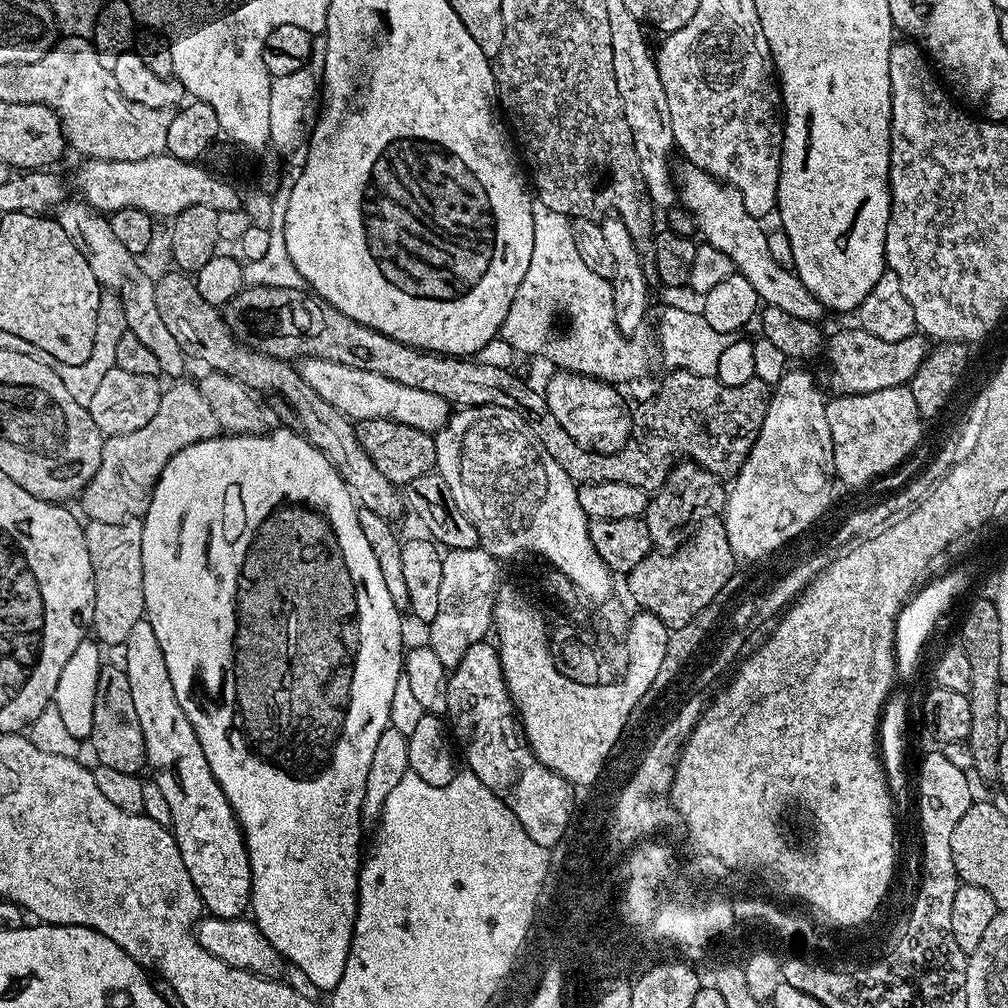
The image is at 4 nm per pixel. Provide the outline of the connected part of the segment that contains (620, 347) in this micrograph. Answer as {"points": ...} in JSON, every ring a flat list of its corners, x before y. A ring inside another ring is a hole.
{"points":[[539,202,533,203,532,213,534,251,530,254,530,267,526,269,526,278,522,278,522,286,518,286,518,294,514,294,514,302,510,302,499,339,504,339,516,352,545,356,563,371,593,376,613,386,624,386,627,380,646,375,647,354,632,344,636,342,622,335,616,325,612,281,598,278,598,274,578,258,569,217],[560,312,568,319,568,329,556,336,552,327]]}

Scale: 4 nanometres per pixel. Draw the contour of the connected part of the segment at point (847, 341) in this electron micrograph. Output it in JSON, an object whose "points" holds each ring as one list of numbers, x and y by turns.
{"points":[[859,326,844,328,826,342,826,356,830,358,828,386,833,395,876,393,878,390,899,388,907,385,927,356,929,339,923,333,915,332,898,342,887,342,877,338]]}

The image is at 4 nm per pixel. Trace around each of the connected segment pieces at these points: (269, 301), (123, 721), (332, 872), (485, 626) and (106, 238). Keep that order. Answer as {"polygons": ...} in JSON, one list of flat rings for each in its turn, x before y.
{"polygons":[[[245,286,228,304,223,306,222,315,228,324,228,329,236,335,237,340,241,340,247,348,252,348,256,352,268,354,270,358,275,360,287,360,289,362,299,362,301,360,309,360,310,358,320,358,326,362,338,362,341,366,354,366,354,370,370,370,370,374,382,374,382,378,390,378,390,382,398,382,398,386,414,386,418,390,430,390,430,394,438,394,442,398,446,398,449,405,459,406,460,408,477,408,485,404,486,406,502,406,502,410,514,410,514,414,518,414,518,418,522,418,522,422,526,422,526,426,530,426,530,430,534,430,534,438,538,438,538,442,542,442,542,446,546,446,546,454,550,454,550,458,554,458,554,462,558,462,558,466,562,466,562,470,566,470,569,478,576,481,577,485,593,484,594,482,630,482,630,486,638,486,646,493,653,493,660,488,665,482,668,475,673,470,678,458,687,458,693,464,701,464,706,470,710,470,716,476,721,478,735,477,736,473,746,462,746,458,750,454,750,450,754,446,754,442,758,438,758,430,762,430,762,422,768,413,768,403,772,397,772,388,764,381,751,380,750,382,742,382,742,386,726,386,715,376,703,376,702,374,694,374,685,368,671,369,667,374,668,377,660,384,660,389,656,392,653,400,648,400,644,404,644,424,648,428,644,428,640,432,640,440,637,438,629,439,622,450,618,450,609,456,594,454,588,448,578,446,578,442,574,442,574,438,570,438,570,434,566,434,566,430,562,430,562,426,558,422,558,418,554,418,554,414,550,414,550,406,544,400,543,391,528,388,528,384,524,380,519,380,512,372,507,372,504,368,499,368,496,364,479,364,476,358,457,358,455,356,442,356,431,352,422,352,418,348,411,348,408,344,398,342,394,338,390,338,386,334,382,334,373,328,362,326,358,322,354,322,354,318,346,318,346,314,342,314,342,310,338,310,334,306,330,306,325,300,321,300,319,296,304,288,274,288,270,286,250,288]],[[105,663,98,674,98,694,94,694,94,722,90,737,96,764,122,770,122,774,137,774,146,764,146,742,138,723,138,710,130,691,130,678,119,663]],[[288,426,273,427,271,431,262,436,237,436,235,434,221,434,212,440,203,440,194,446,186,446,178,454,166,462,162,474,154,488,152,501,142,517,142,586,144,587,144,611,150,626,154,626,154,634,162,646,162,654,166,654,166,670,170,670,170,686,174,686,174,694,178,698,178,706,190,718,190,726,194,726,194,734,198,734,198,746,202,746,202,754,206,754,206,762,210,762,210,770,222,786,222,794,230,802,236,812,236,821,240,823,240,830,244,833,244,844,248,848,250,870,252,871,252,902,250,905,251,919,255,920,258,930,266,934,270,946,278,950,288,964,298,966,298,970,310,977,310,982,321,990,331,990,338,986,342,978,342,970,346,970,346,958,350,954,352,945,352,931,356,925,356,897,360,891,360,870,362,855,360,856,360,820,364,816,364,799,366,798,366,778,370,774,370,762,374,762,374,750,378,746,378,738,390,727,390,698,394,698,394,686,398,675,398,662,403,661,406,655,406,643,400,633,401,609,394,606,390,593,386,591,386,582,382,579,382,570,378,570,378,558,374,558,374,550,370,550,370,542,362,534,362,526,358,526,358,505,352,498,352,492,346,482,334,470,334,466,316,447,305,439,299,431,291,432]],[[479,546,470,550,448,550,443,553,443,557,438,614,434,614,434,618,427,625,426,644,434,650,434,654,438,654,442,666,451,670,462,662,470,646,485,639,493,631,492,615,496,605,496,589,502,584,501,565,496,557]],[[68,198,55,209,54,219,62,226,62,230,66,230,66,234,70,234,70,238,78,246,78,250,82,250,82,258,86,258,87,264,90,265,90,270,94,270,94,278,98,278,101,289,120,297,122,310,126,310,126,326,128,327,128,331,132,332,155,355,161,373,164,376,172,376,168,378,183,377,180,375,184,372,186,357,182,346,178,346,178,342,174,339,174,334,170,334,169,328,164,325,164,321,160,317,158,302,154,302,154,290,156,286,153,277,148,277,136,265,139,264,137,257,132,256,130,250,126,250,126,246,122,246,122,242,118,242,118,237,114,234,114,230,110,230,108,216,92,208,83,199,76,198,76,200,69,200]]]}

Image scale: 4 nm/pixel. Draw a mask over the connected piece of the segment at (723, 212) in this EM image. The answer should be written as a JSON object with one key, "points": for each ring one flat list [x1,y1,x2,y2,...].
{"points":[[684,162,679,165,674,179,678,189,679,203,696,219,696,231,703,243,714,246,730,258,733,269,754,286,761,301,767,306,778,306,778,310,786,310,786,314,794,314,794,318,820,322,826,315,826,309,806,286,789,269,783,268,774,260,769,251,768,232,754,214,746,210,742,202,742,194,738,194,722,180,714,180,707,172,692,164]]}

